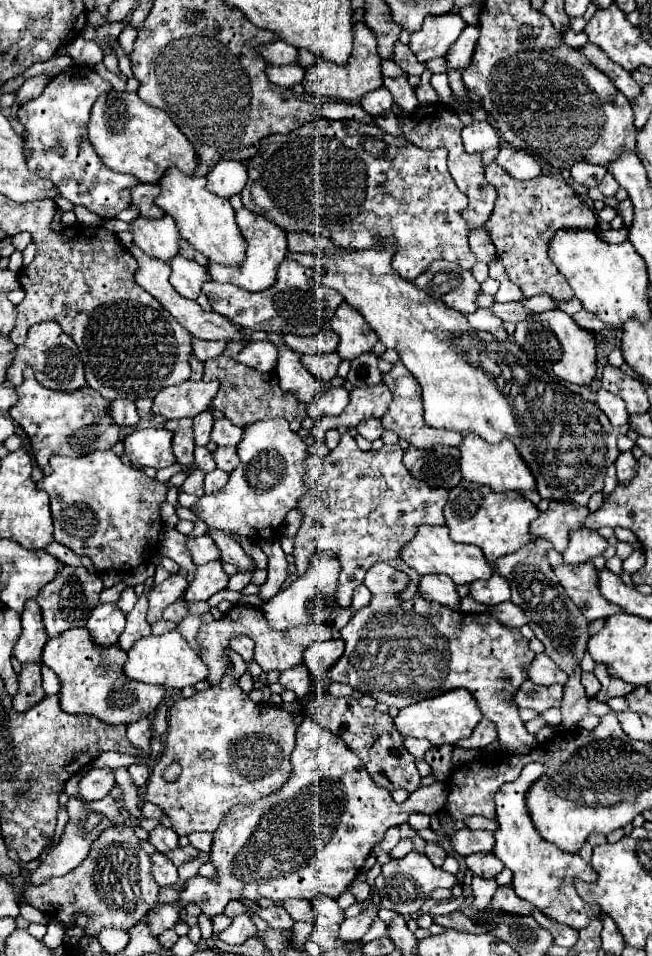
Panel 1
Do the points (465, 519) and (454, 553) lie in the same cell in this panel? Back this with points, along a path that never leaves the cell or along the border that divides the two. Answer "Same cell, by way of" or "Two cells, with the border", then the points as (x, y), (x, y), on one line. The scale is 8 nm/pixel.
Two cells, with the border (446, 525), (449, 529), (451, 540), (478, 546), (483, 551), (485, 560), (494, 566)

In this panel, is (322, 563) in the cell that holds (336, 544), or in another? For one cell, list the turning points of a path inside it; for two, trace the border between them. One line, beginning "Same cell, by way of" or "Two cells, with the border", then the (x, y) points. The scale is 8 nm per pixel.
Two cells, with the border (293, 576), (302, 576), (307, 573), (315, 552), (330, 552), (332, 557), (335, 557), (336, 561), (339, 561), (341, 565), (335, 596), (337, 606)

